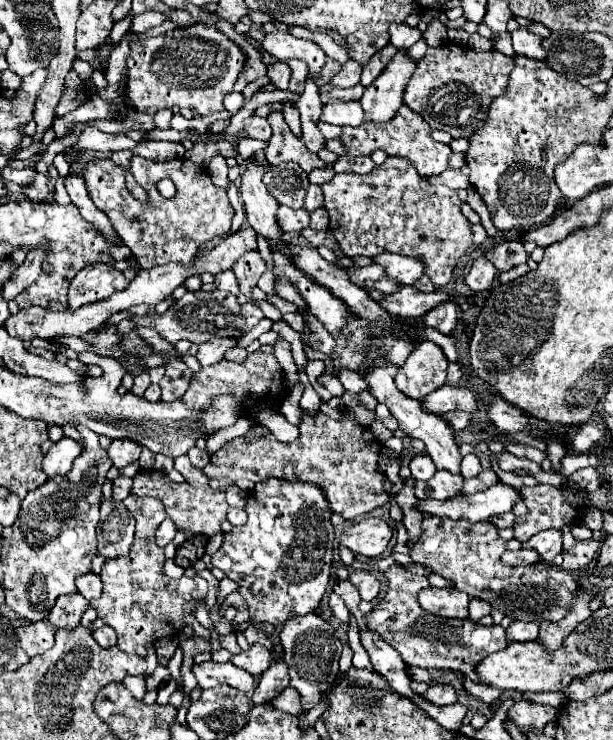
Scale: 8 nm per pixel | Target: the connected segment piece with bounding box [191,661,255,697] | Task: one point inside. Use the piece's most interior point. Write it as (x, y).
(210, 674)

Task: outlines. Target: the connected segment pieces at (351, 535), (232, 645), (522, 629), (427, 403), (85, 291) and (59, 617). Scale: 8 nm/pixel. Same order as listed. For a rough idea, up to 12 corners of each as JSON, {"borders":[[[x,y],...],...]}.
{"borders":[[[379,517],[345,527],[341,545],[369,559],[387,551],[393,527]],[[235,633],[221,635],[219,643],[231,653],[239,653]],[[513,621],[509,641],[535,641],[539,623]],[[443,385],[421,405],[433,415],[477,411],[469,387]],[[93,263],[69,285],[69,309],[123,291],[129,281],[115,267]],[[61,595],[49,611],[51,625],[77,629],[89,601]]]}

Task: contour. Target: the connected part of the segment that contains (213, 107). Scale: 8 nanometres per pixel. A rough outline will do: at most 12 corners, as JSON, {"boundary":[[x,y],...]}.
{"boundary":[[197,23],[135,43],[127,99],[139,113],[223,111],[247,65]]}

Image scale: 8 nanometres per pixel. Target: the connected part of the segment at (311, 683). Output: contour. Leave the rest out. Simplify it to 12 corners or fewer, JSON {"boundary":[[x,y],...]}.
{"boundary":[[317,613],[281,631],[289,687],[311,709],[331,687],[341,641]]}

